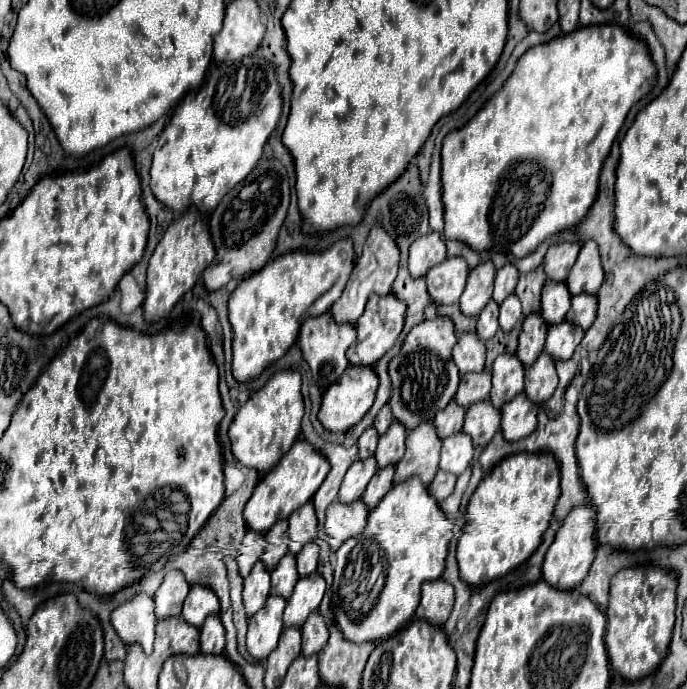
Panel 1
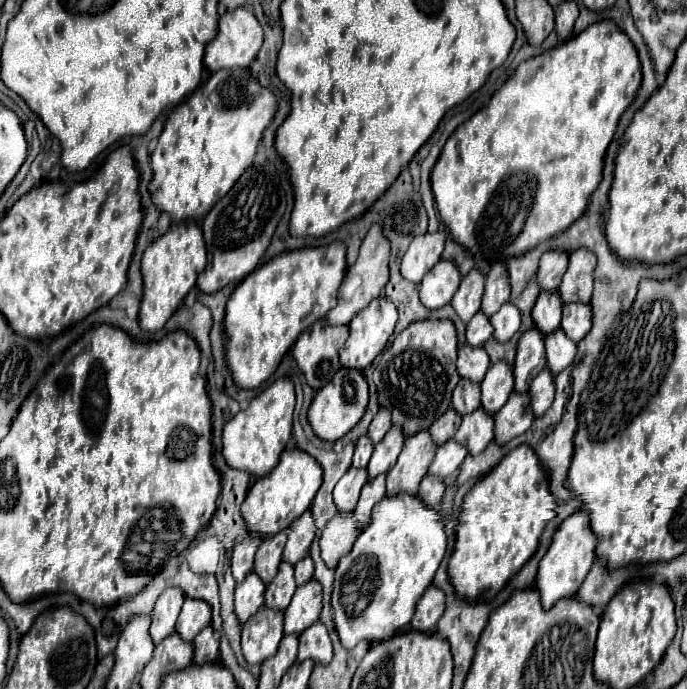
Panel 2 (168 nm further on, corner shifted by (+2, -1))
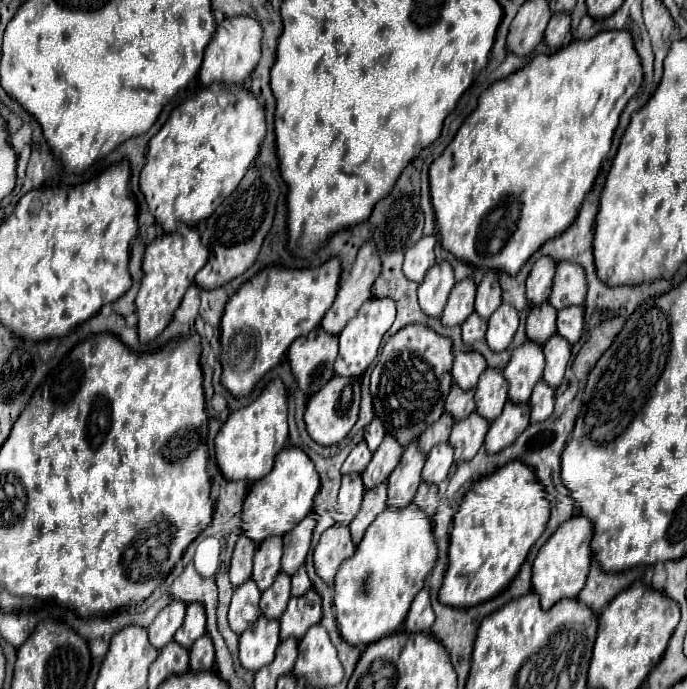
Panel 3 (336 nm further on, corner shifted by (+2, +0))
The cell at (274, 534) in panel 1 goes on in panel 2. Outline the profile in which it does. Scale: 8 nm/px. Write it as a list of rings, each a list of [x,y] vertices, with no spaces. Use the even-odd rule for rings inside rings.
[[[287,530],[271,536],[271,538],[265,538],[257,550],[257,558],[255,558],[255,568],[253,572],[265,582],[269,584],[275,574],[277,574],[277,568],[281,564],[281,554],[283,554],[283,546],[287,542]]]

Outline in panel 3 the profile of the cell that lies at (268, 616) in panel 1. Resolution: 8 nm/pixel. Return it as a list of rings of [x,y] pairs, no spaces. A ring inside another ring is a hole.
[[[259,617],[239,637],[239,659],[247,671],[257,671],[269,665],[279,645],[279,621]]]

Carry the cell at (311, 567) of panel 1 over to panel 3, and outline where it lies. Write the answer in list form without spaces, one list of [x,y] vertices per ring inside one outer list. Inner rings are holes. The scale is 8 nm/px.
[[[301,565],[301,569],[297,569],[297,573],[291,577],[291,593],[293,593],[295,597],[301,597],[301,595],[305,595],[309,589],[311,589],[311,581],[309,581],[309,577],[307,577],[305,565]]]

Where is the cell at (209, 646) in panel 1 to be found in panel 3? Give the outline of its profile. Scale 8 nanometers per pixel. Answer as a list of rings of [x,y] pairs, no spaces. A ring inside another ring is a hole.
[[[209,635],[199,637],[191,651],[191,671],[209,671],[213,669],[215,663],[215,649],[213,649],[213,641]]]

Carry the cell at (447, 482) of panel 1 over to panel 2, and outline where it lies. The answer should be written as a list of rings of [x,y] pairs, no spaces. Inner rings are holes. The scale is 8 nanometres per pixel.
[[[425,476],[423,482],[421,482],[421,488],[419,488],[419,498],[423,500],[425,506],[435,508],[435,506],[441,502],[443,492],[445,492],[445,484],[443,484],[441,478]]]

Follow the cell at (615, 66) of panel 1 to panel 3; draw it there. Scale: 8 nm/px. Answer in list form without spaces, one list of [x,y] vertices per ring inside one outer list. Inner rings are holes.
[[[603,31],[595,37],[591,37],[589,41],[581,41],[575,39],[569,45],[561,47],[559,51],[551,53],[551,55],[535,55],[521,71],[515,71],[513,75],[493,83],[479,99],[479,107],[463,121],[463,125],[459,127],[457,135],[453,137],[453,141],[447,145],[447,149],[443,151],[443,155],[439,155],[433,165],[429,167],[429,185],[431,185],[431,199],[433,199],[433,209],[435,209],[435,221],[437,221],[437,229],[439,229],[439,239],[443,249],[447,249],[449,253],[453,253],[457,259],[475,265],[479,269],[499,269],[505,271],[509,275],[517,275],[517,271],[523,267],[523,263],[549,239],[561,235],[577,217],[579,207],[585,199],[585,195],[589,193],[601,161],[605,159],[605,155],[609,153],[611,147],[611,139],[613,133],[617,129],[619,123],[619,115],[625,109],[627,101],[639,91],[643,83],[643,69],[641,69],[641,61],[639,55],[633,47],[633,39],[627,31]]]

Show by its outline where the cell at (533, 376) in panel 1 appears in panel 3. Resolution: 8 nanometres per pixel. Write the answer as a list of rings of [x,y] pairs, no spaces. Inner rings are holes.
[[[543,379],[537,381],[533,395],[529,399],[531,407],[531,423],[545,421],[553,413],[553,399],[555,399],[555,389],[549,387]]]

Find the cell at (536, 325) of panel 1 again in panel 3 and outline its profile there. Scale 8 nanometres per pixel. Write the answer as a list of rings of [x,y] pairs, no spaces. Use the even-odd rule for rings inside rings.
[[[527,341],[517,347],[503,369],[503,375],[509,381],[509,399],[515,403],[527,403],[535,383],[543,375],[543,367],[545,357],[539,343]]]

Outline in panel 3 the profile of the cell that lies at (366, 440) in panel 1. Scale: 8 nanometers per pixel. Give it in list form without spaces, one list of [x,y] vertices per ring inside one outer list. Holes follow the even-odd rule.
[[[361,441],[361,443],[357,443],[357,445],[353,447],[353,451],[349,453],[349,457],[345,459],[345,463],[343,463],[343,473],[351,473],[351,471],[363,473],[363,471],[367,469],[369,461],[371,461],[371,451],[369,451],[367,443]]]

